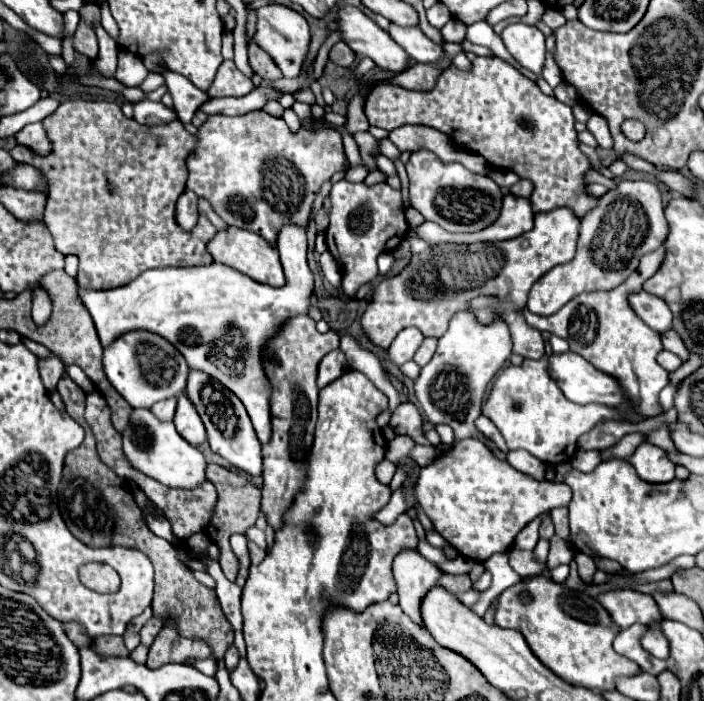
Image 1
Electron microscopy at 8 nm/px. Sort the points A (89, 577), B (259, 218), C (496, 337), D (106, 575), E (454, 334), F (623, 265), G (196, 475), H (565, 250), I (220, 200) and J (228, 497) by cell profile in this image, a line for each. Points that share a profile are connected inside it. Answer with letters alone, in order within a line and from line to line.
A D
B I
C E
F
G
H
J

